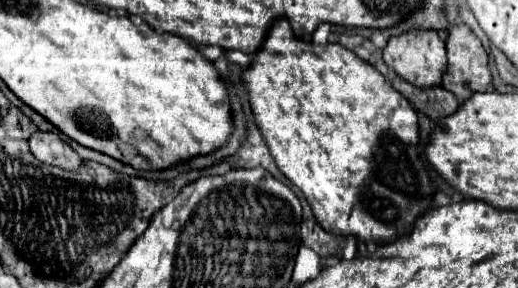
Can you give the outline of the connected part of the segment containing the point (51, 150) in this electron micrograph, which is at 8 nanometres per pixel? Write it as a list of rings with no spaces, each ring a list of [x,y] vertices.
[[[36,131],[28,143],[32,155],[46,165],[54,165],[64,171],[76,171],[82,165],[80,155],[56,133]]]

